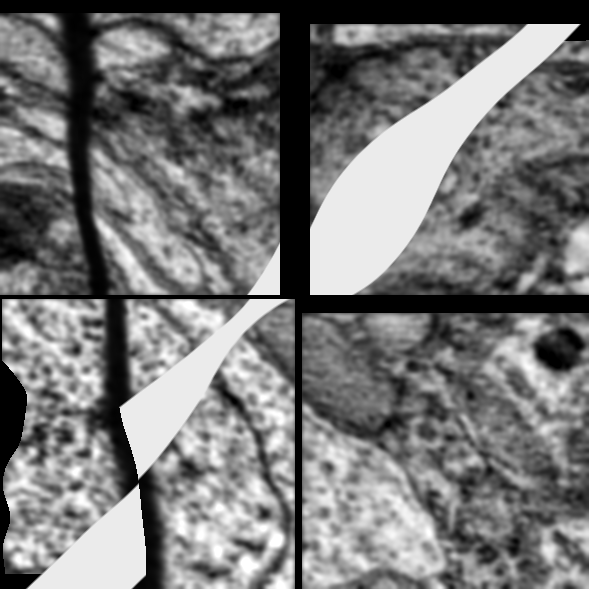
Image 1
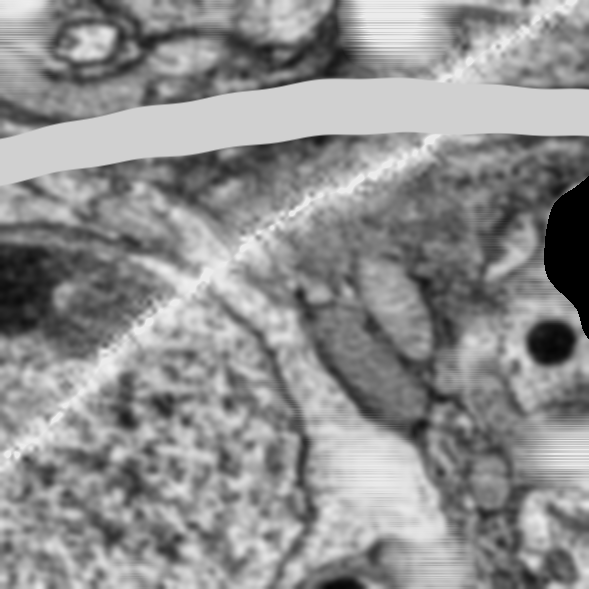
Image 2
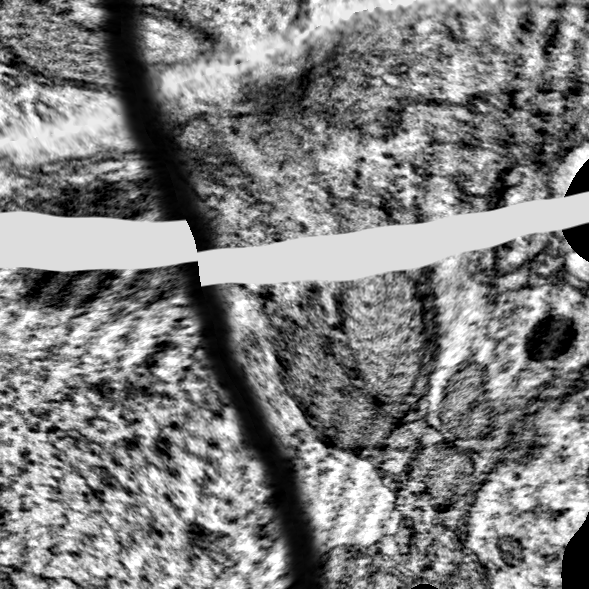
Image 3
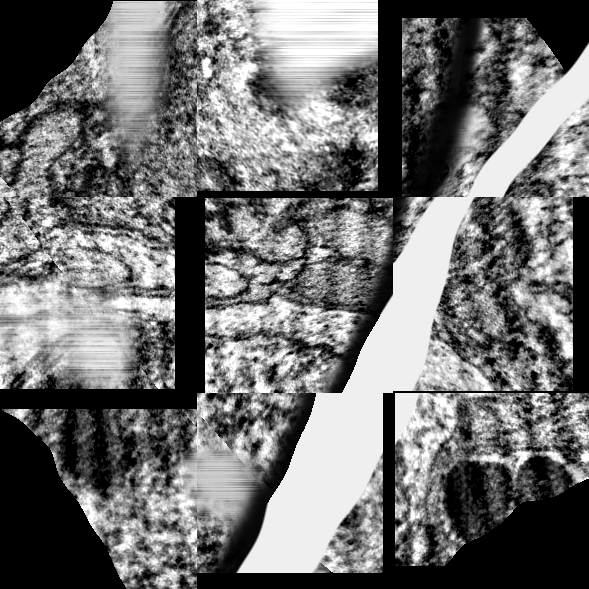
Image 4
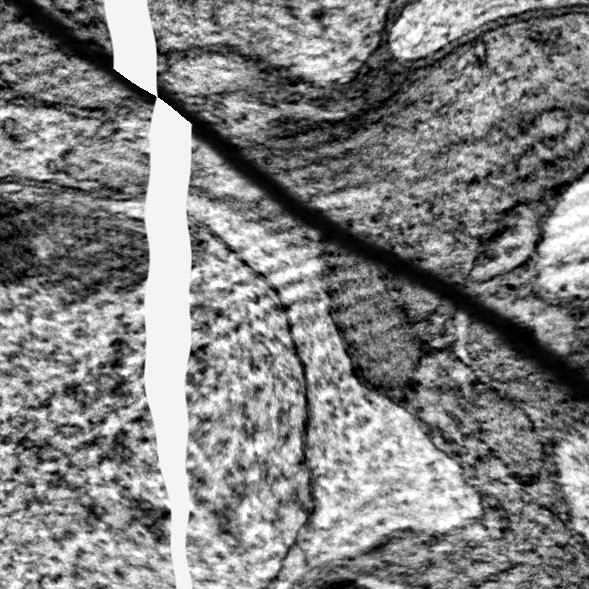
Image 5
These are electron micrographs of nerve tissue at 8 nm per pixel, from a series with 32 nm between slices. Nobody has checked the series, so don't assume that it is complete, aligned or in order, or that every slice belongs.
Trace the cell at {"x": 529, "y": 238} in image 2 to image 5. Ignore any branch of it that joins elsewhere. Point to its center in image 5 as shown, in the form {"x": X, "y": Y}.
{"x": 510, "y": 249}

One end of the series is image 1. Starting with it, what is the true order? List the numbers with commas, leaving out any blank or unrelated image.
1, 4, 2, 5, 3

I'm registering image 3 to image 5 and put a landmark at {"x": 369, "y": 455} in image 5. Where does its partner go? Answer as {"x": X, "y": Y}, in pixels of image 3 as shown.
{"x": 325, "y": 493}

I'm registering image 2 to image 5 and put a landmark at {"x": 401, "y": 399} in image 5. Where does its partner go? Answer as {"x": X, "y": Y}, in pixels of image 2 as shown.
{"x": 412, "y": 435}

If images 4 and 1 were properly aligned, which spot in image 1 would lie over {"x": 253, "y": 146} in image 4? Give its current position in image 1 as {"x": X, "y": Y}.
{"x": 428, "y": 246}

